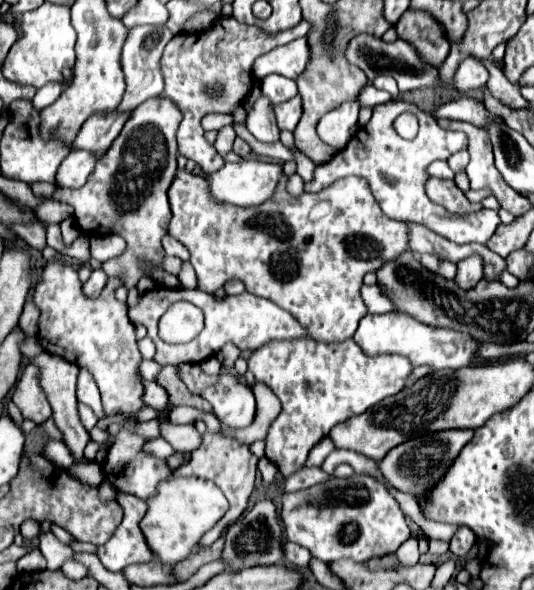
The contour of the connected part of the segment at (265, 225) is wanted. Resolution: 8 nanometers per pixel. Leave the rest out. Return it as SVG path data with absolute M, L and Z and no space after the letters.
M178 170L168 190L172 220L168 234L180 240L190 250L190 264L198 276L198 288L212 294L226 280L240 278L250 294L268 298L280 308L288 310L318 342L342 342L354 336L358 322L366 316L366 304L360 296L362 278L366 272L376 272L384 262L394 260L400 252L408 252L408 226L390 220L380 212L368 182L360 176L346 176L336 180L316 194L302 194L298 198L286 192L288 176L282 176L274 196L254 208L238 208L232 204L216 204L208 196L208 182L204 176Z

